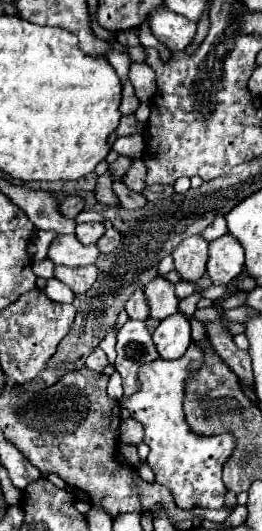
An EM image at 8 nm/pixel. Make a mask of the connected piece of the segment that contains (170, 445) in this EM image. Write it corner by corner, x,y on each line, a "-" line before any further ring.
191,344
179,360
155,360
139,368
139,390
131,396
123,396
119,402
129,414
145,426
143,442
151,448
147,464
155,472
155,480
167,486
179,508
221,508
223,494
227,492
221,470
223,462
235,448
231,434
221,436
197,436
189,430
183,416
183,386
185,378
201,364
201,352

